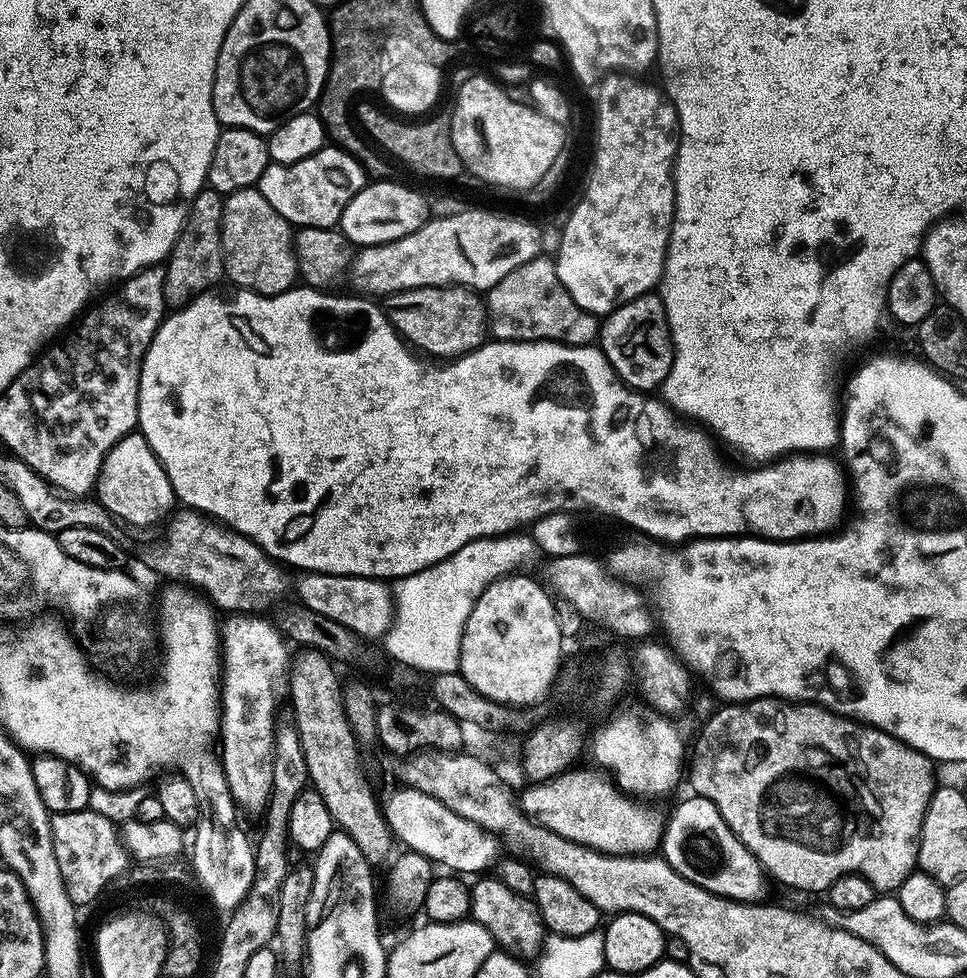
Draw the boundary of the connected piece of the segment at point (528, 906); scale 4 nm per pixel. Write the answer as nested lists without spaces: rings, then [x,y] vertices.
[[[498,878],[491,879],[480,880],[476,885],[471,885],[471,919],[477,920],[492,935],[497,949],[506,951],[524,962],[539,957],[546,939],[546,929],[539,910],[529,897],[510,890]]]

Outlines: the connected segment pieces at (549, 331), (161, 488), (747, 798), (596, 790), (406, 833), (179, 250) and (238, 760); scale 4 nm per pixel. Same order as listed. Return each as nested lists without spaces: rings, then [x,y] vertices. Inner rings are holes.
[[[535,256],[487,289],[491,335],[497,340],[553,340],[559,344],[591,345],[600,335],[601,321],[570,298],[570,290],[558,278],[555,259],[547,260],[546,256]]]
[[[138,430],[123,436],[106,454],[96,479],[94,496],[117,521],[140,528],[136,530],[147,529],[144,528],[147,524],[159,525],[178,504],[166,470],[158,462],[154,450],[150,450],[150,442],[146,442]]]
[[[763,696],[761,700],[747,702],[732,702],[727,706],[720,706],[716,713],[704,724],[696,745],[690,748],[690,767],[686,772],[686,780],[692,783],[691,791],[697,796],[706,798],[718,806],[718,814],[734,830],[734,834],[744,843],[746,850],[754,854],[761,868],[769,877],[772,876],[780,884],[788,888],[797,888],[800,892],[827,893],[831,884],[839,876],[855,874],[866,878],[870,886],[877,893],[892,894],[906,882],[912,872],[917,871],[918,850],[920,849],[920,831],[926,810],[930,806],[932,793],[938,787],[934,762],[926,754],[914,750],[909,744],[903,744],[898,738],[886,734],[882,730],[872,728],[869,724],[862,724],[859,720],[850,720],[846,716],[839,716],[824,708],[820,704],[811,702],[797,702],[795,700],[781,700],[775,696]]]
[[[576,771],[529,783],[529,788],[519,793],[520,809],[543,828],[554,830],[554,834],[562,834],[562,838],[584,844],[595,852],[610,856],[642,856],[655,853],[661,847],[665,813],[647,808],[644,805],[647,803],[618,788],[603,771]]]
[[[407,786],[400,789],[383,803],[384,817],[388,819],[388,828],[393,837],[404,843],[403,847],[410,852],[422,854],[433,865],[442,867],[452,874],[465,874],[464,872],[480,872],[483,868],[489,868],[497,861],[496,843],[497,837],[480,828],[474,822],[454,814],[438,798],[422,794],[418,790]]]
[[[207,186],[194,198],[188,220],[174,242],[164,268],[164,303],[169,309],[184,307],[196,296],[215,289],[224,276],[224,255],[220,245],[220,219],[224,196]]]
[[[232,614],[227,617],[228,621],[223,621],[222,627],[219,629],[220,643],[222,645],[222,689],[220,692],[220,734],[218,737],[218,759],[222,765],[222,773],[224,779],[229,782],[230,794],[233,795],[233,802],[236,803],[237,809],[241,813],[257,812],[263,813],[268,806],[268,799],[271,798],[271,783],[274,779],[274,748],[275,748],[275,730],[277,725],[277,715],[273,713],[276,710],[276,683],[281,683],[282,677],[285,675],[286,669],[290,664],[289,645],[286,643],[285,637],[280,635],[280,629],[271,619],[263,618],[260,614]]]

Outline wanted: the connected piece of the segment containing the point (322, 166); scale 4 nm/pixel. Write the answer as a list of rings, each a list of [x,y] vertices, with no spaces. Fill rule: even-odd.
[[[325,146],[322,150],[310,154],[310,158],[302,158],[302,162],[293,164],[270,162],[262,174],[258,187],[262,198],[266,198],[266,202],[270,202],[270,206],[274,206],[274,210],[278,210],[278,214],[282,214],[282,218],[286,218],[288,223],[297,229],[336,228],[346,206],[364,189],[365,183],[364,167],[349,152],[345,152],[339,146]]]

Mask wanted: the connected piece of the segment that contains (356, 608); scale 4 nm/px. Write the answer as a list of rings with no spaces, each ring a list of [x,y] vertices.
[[[304,572],[296,584],[295,599],[326,618],[334,618],[354,634],[369,642],[379,641],[388,633],[392,624],[394,605],[390,588],[385,581],[374,580],[371,576],[335,576],[325,572]]]

